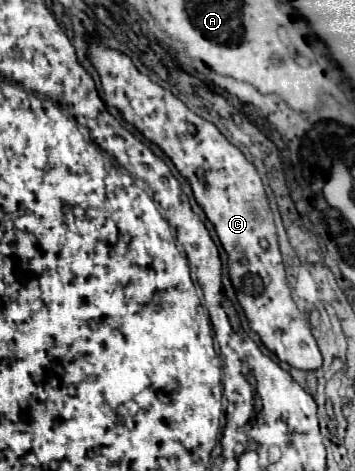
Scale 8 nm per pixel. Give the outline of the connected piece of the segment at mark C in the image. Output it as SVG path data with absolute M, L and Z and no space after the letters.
M93 40L89 46L89 60L101 76L105 102L117 108L149 142L157 144L171 158L181 176L189 180L197 204L215 226L227 252L229 276L251 330L259 334L261 342L277 354L281 362L299 370L321 368L323 358L311 334L307 316L299 312L291 298L291 288L277 246L273 214L253 162L249 162L211 122L199 118L177 96L141 74L129 56Z

